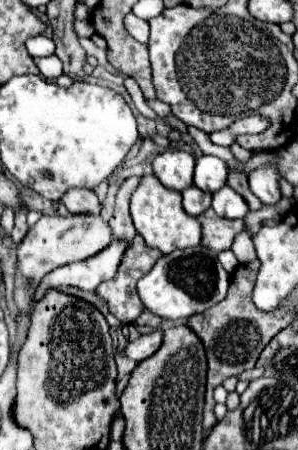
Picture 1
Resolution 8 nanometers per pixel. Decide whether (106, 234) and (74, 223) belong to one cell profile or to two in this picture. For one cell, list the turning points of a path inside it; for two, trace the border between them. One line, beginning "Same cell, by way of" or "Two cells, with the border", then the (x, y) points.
Same cell, by way of (85, 238)

